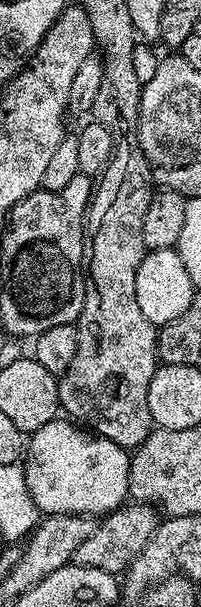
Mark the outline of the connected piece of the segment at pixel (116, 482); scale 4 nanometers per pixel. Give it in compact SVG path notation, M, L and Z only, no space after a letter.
M64 416L42 424L42 428L31 431L26 442L26 457L23 459L24 479L30 488L34 504L45 515L49 514L87 514L89 516L107 516L125 505L130 476L130 454L127 449L114 440L102 438L87 429L81 428L75 421Z

